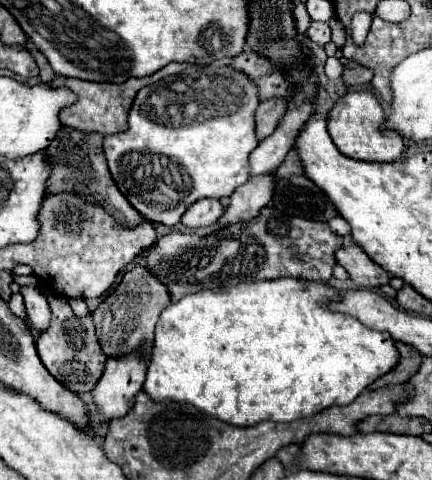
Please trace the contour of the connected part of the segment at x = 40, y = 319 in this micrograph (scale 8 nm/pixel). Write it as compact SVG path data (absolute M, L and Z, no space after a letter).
M22 288L22 296L24 296L30 326L36 328L38 332L44 332L46 328L50 328L52 314L50 314L50 308L48 308L48 302L46 302L46 296L42 294L42 290Z

